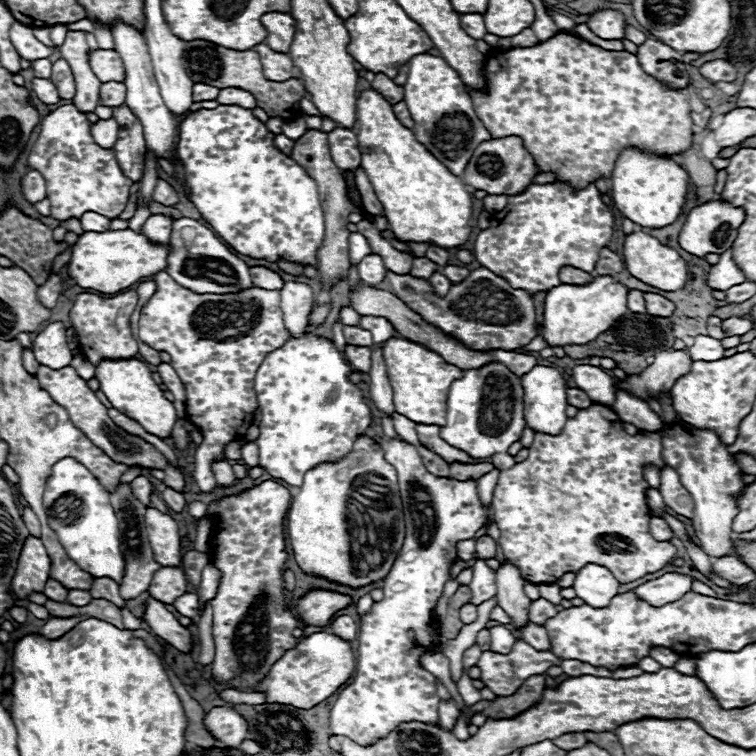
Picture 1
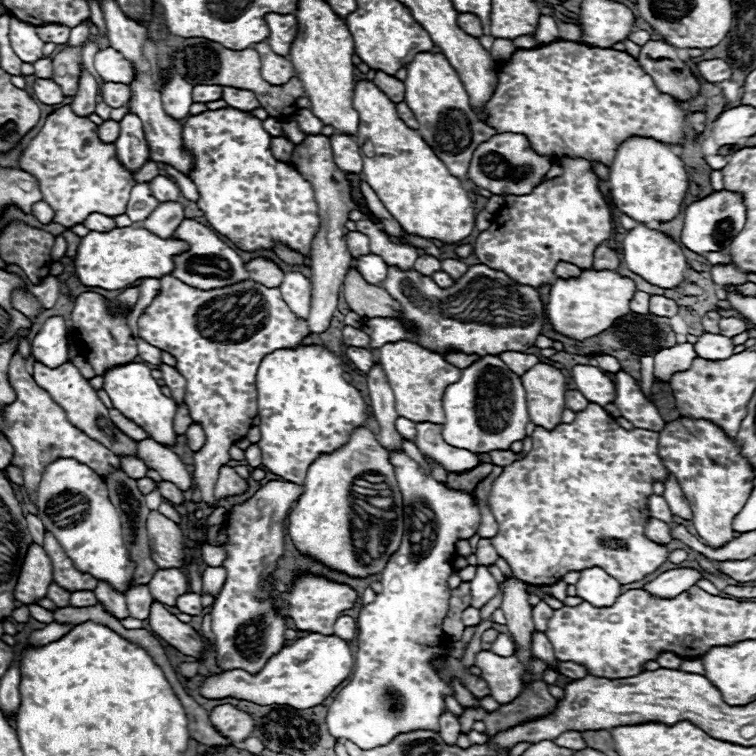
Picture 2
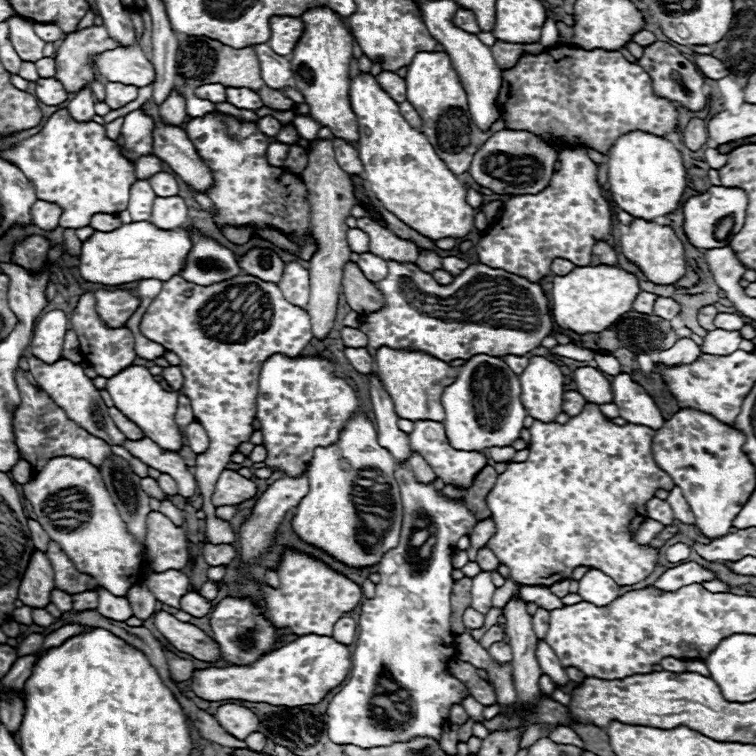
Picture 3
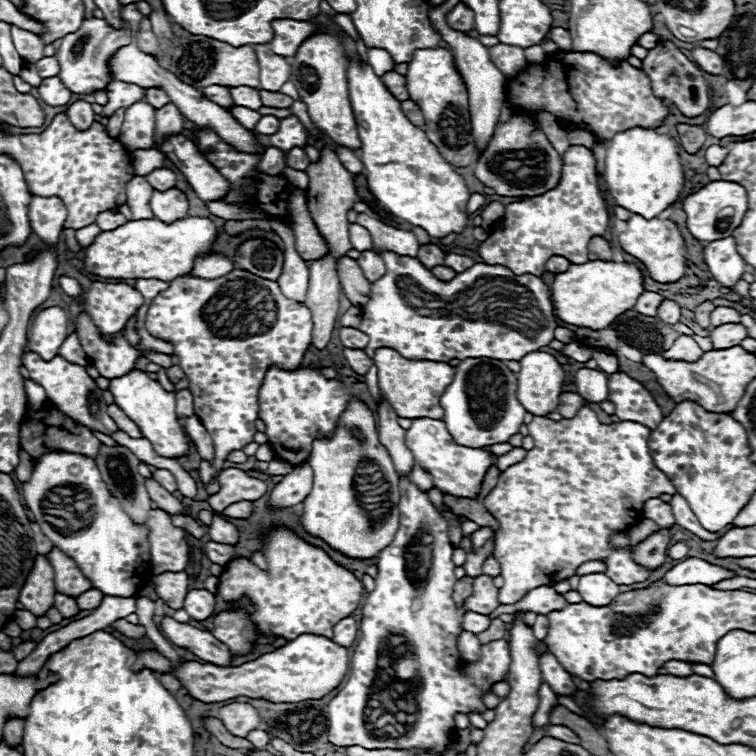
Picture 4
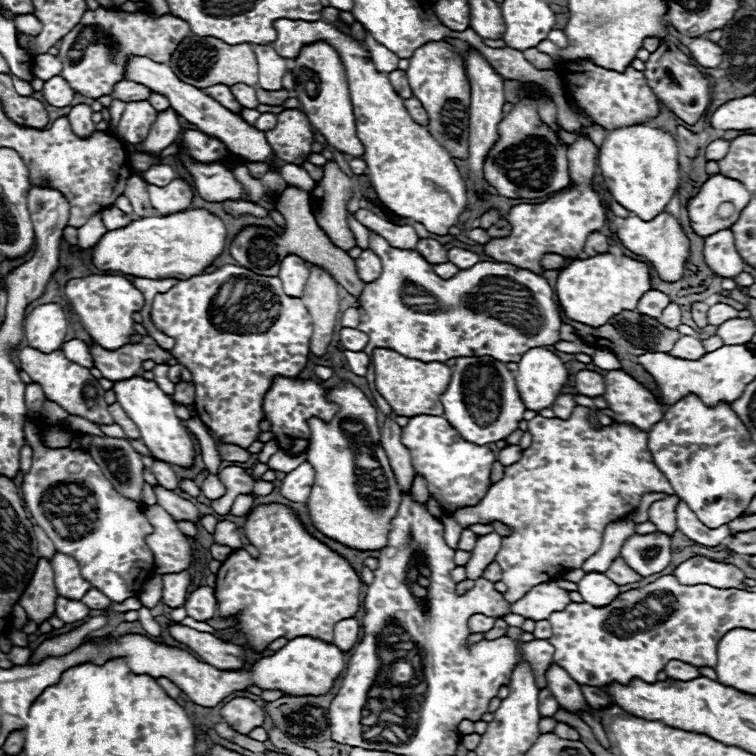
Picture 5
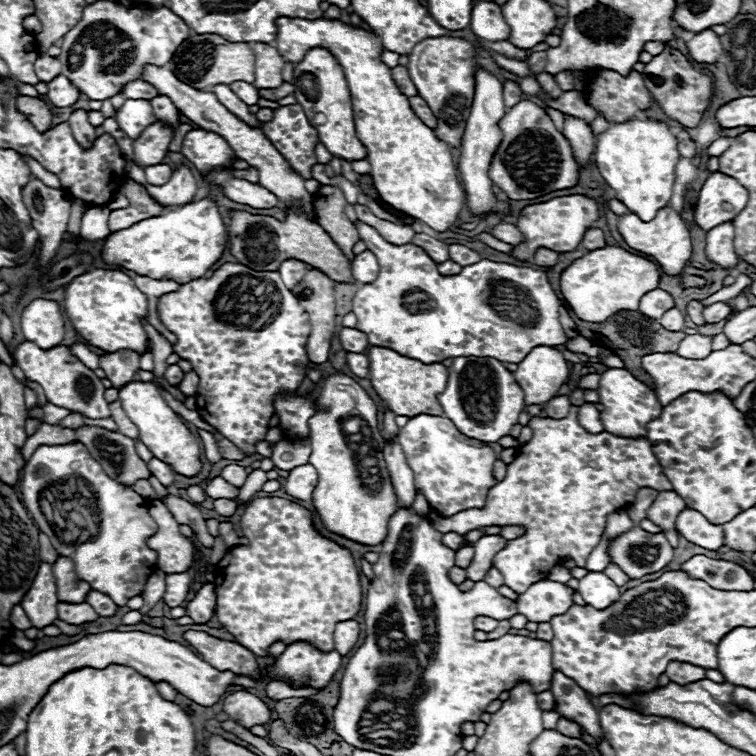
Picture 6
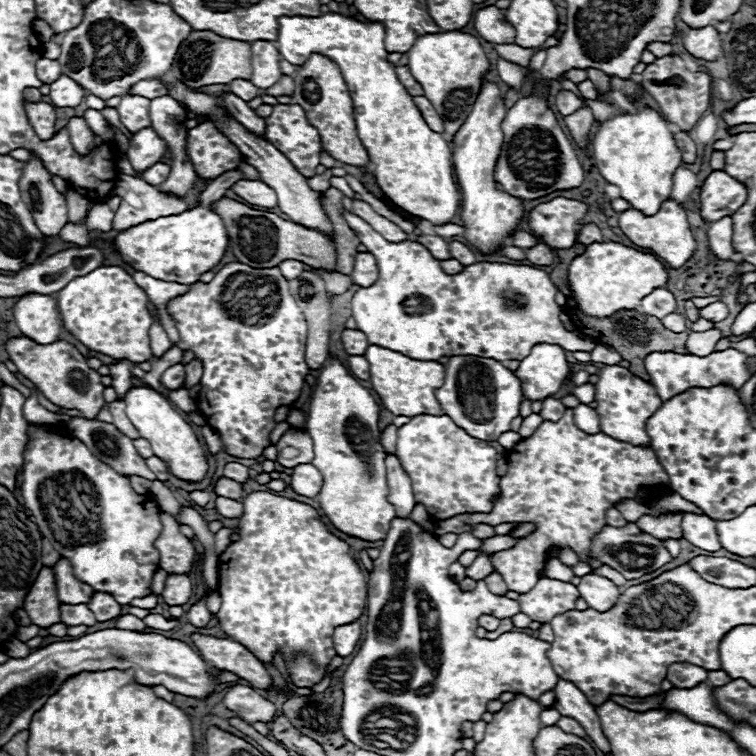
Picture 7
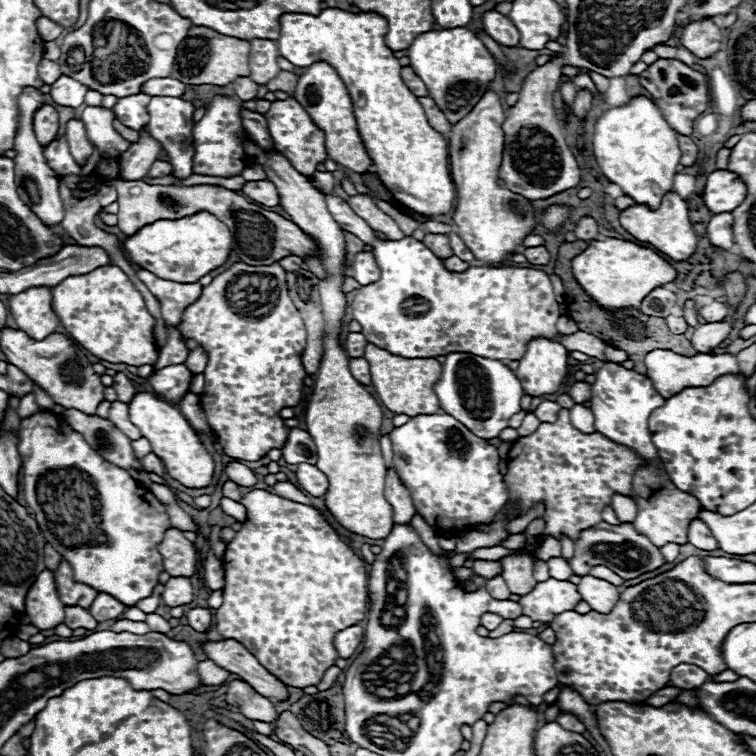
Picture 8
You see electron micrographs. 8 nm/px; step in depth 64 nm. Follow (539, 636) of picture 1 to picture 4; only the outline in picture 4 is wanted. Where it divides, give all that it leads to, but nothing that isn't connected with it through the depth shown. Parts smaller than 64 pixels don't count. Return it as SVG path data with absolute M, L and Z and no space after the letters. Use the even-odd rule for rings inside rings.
M550 652L542 654L540 670L542 670L542 680L554 690L554 694L558 694L558 696L576 694L576 684L572 680L572 676L558 664L558 660Z

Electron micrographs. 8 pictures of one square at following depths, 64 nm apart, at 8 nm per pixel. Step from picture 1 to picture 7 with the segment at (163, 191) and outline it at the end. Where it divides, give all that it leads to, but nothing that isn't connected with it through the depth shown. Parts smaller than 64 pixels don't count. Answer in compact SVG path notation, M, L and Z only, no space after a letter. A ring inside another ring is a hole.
M156 162L154 166L150 166L150 168L144 172L142 178L144 178L148 184L158 186L158 184L162 184L162 182L168 178L168 174L170 174L170 166L164 164L164 162Z

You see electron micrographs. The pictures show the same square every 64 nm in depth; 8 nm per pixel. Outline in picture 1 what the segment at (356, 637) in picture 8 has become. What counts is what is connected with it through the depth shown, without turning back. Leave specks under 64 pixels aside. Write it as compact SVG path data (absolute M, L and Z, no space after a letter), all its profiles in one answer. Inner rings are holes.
M338 616L338 618L334 618L334 622L332 622L332 634L340 636L344 640L354 640L356 632L358 632L358 626L356 626L356 622L350 616Z

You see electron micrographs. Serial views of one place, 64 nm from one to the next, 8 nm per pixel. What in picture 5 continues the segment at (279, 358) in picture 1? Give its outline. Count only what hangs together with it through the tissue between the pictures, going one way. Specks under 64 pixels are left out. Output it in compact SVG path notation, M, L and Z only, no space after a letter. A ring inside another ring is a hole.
M276 378L268 394L264 396L264 412L266 420L272 422L272 432L278 440L278 444L286 450L294 448L298 452L298 440L308 440L310 438L310 428L308 420L312 416L322 418L324 422L330 422L330 418L338 412L338 406L334 402L326 400L328 388L322 384L316 384L312 380L288 380L288 378Z

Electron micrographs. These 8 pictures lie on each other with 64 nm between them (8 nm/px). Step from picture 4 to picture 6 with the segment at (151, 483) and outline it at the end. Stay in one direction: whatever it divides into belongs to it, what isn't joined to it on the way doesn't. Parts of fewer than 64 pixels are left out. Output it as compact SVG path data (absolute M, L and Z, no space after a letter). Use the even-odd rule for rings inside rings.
M168 496L168 500L164 504L172 512L172 516L176 518L178 524L188 524L194 530L200 544L204 544L206 548L214 546L214 536L208 532L206 520L202 518L200 510L194 504L190 504L182 498L176 498L176 496Z

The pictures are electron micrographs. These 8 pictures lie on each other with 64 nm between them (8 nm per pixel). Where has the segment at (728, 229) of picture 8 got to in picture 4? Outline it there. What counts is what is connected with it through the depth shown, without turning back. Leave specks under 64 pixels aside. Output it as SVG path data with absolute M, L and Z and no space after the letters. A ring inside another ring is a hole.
M724 236L722 240L714 240L704 246L704 260L712 276L722 284L734 290L734 284L748 270L748 264L736 252L736 242L732 236Z

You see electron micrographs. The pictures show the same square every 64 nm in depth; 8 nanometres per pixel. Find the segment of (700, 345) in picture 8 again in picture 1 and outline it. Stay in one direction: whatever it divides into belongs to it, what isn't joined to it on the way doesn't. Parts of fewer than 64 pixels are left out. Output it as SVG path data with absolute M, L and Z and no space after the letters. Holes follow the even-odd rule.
M686 348L682 350L664 350L654 356L654 364L648 366L640 376L630 376L632 392L638 398L648 398L648 394L656 396L662 390L670 390L682 372L688 372L692 358Z

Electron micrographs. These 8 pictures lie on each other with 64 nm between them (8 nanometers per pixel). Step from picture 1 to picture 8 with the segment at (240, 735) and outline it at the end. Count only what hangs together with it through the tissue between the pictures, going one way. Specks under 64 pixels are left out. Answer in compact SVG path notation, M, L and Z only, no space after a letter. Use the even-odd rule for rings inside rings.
M232 680L228 684L226 692L226 702L232 706L238 706L240 712L250 718L250 720L260 720L260 722L274 722L278 718L278 712L274 704L258 694L248 682L244 680Z

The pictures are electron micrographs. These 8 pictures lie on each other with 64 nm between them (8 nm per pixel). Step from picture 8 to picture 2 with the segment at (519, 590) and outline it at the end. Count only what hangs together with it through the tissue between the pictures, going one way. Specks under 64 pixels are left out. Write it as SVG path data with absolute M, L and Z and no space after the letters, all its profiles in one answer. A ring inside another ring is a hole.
M588 404L578 412L570 424L546 430L536 426L532 432L532 450L524 460L506 466L494 480L488 504L498 522L498 534L492 544L500 558L504 558L514 576L526 584L548 586L556 584L572 570L598 566L620 584L638 582L660 568L668 558L668 548L644 536L648 522L648 498L654 482L666 482L668 470L658 458L658 432L644 428L624 430L598 404ZM498 590L498 592L496 592L496 596L494 596L494 598L492 598L492 600L490 600L482 610L480 610L482 620L486 620L486 618L496 610L496 608L500 608L500 604L502 604L502 590Z

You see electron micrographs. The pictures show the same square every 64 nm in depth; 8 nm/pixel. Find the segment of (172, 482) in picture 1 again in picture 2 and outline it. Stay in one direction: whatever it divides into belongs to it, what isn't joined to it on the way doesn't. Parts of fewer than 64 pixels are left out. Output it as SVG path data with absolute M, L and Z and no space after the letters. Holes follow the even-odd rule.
M146 438L138 442L138 456L148 464L148 468L158 470L164 480L174 482L182 492L192 488L192 476L186 470L186 464L170 448Z

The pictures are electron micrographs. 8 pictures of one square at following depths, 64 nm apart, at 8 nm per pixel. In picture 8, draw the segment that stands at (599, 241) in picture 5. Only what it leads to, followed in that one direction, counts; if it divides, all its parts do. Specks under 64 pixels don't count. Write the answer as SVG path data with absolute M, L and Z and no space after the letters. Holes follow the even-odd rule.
M582 216L576 222L574 234L576 234L576 238L582 238L582 240L596 240L598 238L598 224L590 216Z

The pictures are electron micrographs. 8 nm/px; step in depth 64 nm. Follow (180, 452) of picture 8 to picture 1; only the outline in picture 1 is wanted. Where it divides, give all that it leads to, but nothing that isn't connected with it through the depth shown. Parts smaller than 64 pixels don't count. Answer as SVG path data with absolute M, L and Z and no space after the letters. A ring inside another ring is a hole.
M136 358L104 360L96 366L96 378L100 380L100 390L106 394L106 398L112 402L114 408L118 408L120 412L126 412L126 416L130 416L132 420L138 420L138 424L142 424L146 432L158 438L170 438L172 426L178 416L176 416L174 404L164 398L164 392L152 380L152 372L146 362L140 362Z

